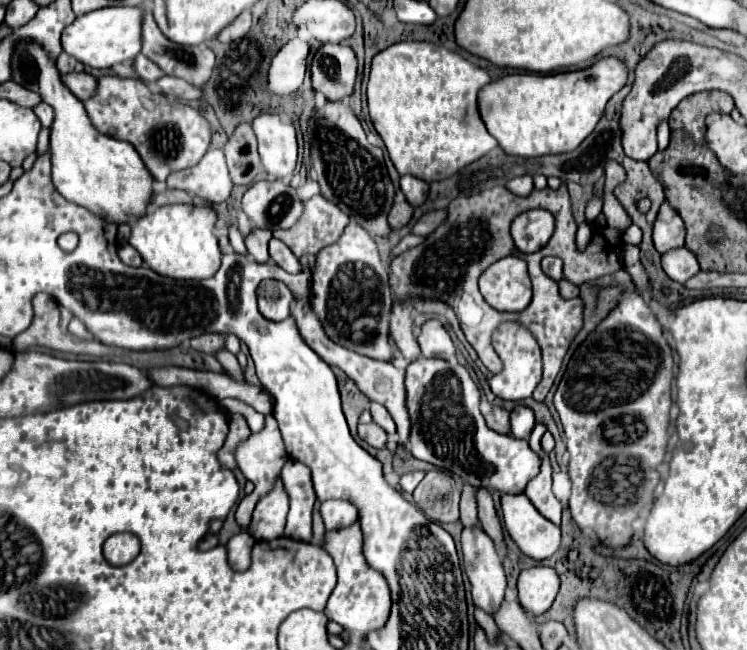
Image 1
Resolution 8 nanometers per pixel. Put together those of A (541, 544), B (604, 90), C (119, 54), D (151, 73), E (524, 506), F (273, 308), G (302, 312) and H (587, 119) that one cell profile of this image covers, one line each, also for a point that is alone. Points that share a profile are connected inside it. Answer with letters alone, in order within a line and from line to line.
A E
B H
C
D
F
G

